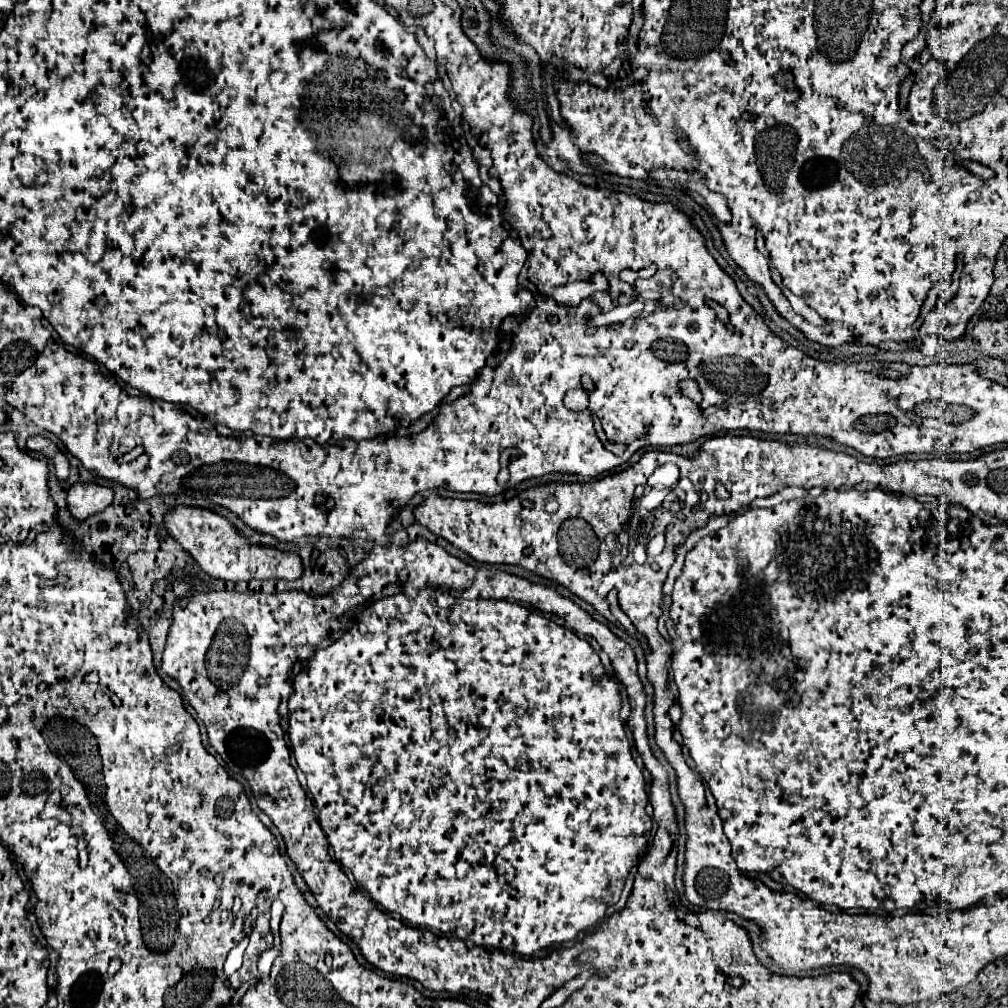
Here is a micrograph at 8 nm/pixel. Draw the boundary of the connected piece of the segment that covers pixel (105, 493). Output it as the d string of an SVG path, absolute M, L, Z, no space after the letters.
M77 482L69 488L67 502L73 516L83 520L95 512L105 510L113 502L113 490L95 482Z

